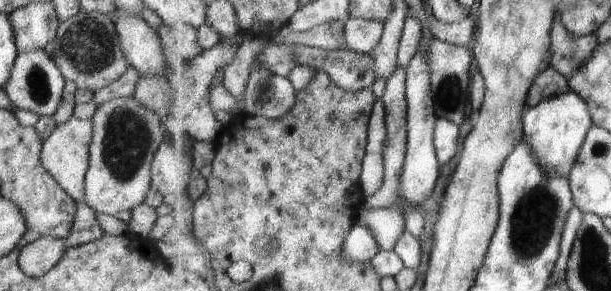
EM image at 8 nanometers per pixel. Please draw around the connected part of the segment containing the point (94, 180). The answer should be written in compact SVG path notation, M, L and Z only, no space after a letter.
M133 97L112 99L97 106L92 120L93 138L89 143L89 158L85 161L82 201L97 214L118 217L122 212L130 213L145 203L151 191L151 167L157 149L166 138L162 121L154 112L133 100Z

